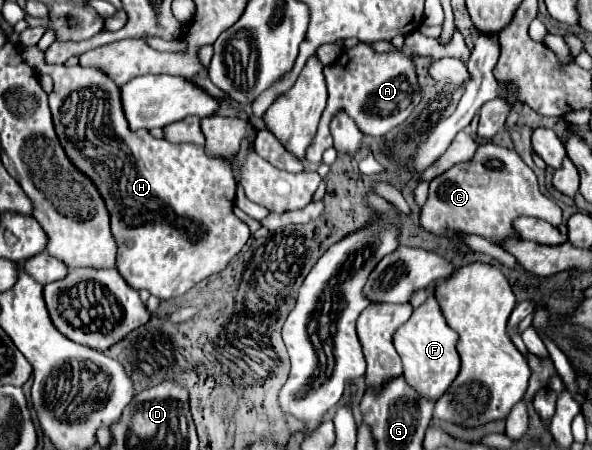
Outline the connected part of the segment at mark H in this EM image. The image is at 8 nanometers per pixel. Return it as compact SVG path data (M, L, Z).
M34 65L38 73L48 73L54 79L54 91L50 93L50 109L52 109L52 117L54 117L54 127L56 133L60 135L60 141L68 153L68 157L74 161L74 165L86 173L96 187L100 189L108 211L110 211L110 225L112 225L112 235L118 243L118 271L120 275L126 279L126 283L134 289L148 289L154 297L158 299L172 299L172 297L180 297L184 295L190 287L194 287L198 281L206 279L208 275L222 271L228 261L246 245L246 241L250 239L250 229L244 221L240 221L234 215L234 201L236 201L236 183L232 181L232 171L228 167L226 161L222 159L212 159L204 153L202 147L198 145L174 145L168 143L166 139L154 139L148 131L130 131L128 129L128 121L124 117L124 109L120 105L120 87L102 71L96 67L82 67L82 65L74 65L74 67L66 67L66 65Z

